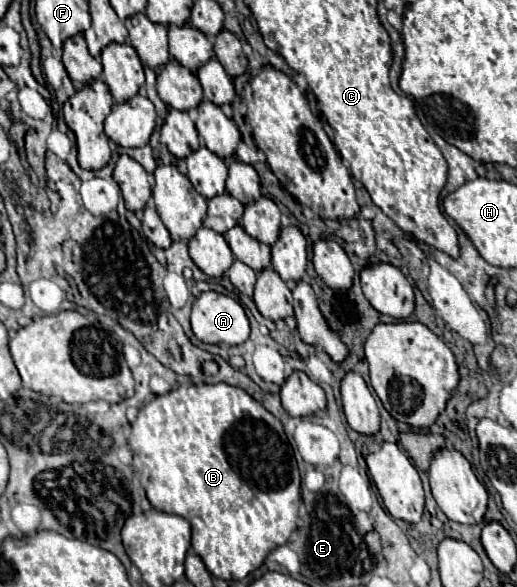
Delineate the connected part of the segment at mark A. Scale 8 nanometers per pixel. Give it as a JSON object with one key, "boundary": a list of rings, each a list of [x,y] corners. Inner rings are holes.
{"boundary":[[[201,292],[193,304],[191,330],[203,344],[243,344],[249,338],[249,320],[243,306],[217,292]]]}

